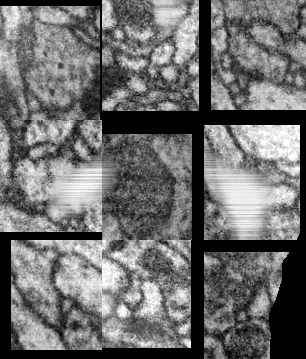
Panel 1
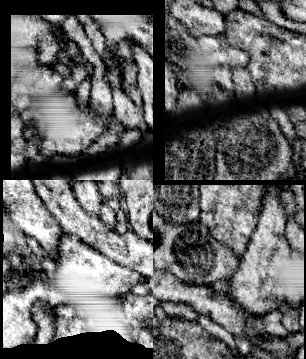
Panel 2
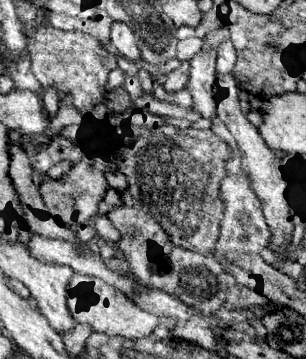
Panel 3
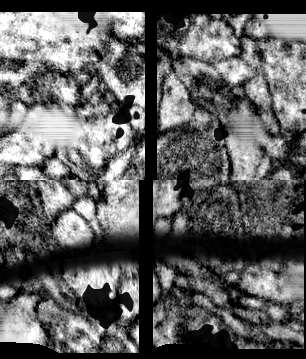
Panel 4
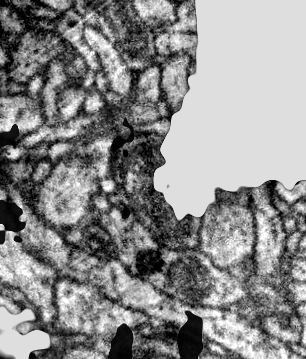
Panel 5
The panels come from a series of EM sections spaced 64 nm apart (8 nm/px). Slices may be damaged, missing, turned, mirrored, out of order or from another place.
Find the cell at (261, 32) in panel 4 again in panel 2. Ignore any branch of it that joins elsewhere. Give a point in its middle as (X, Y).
(226, 2)

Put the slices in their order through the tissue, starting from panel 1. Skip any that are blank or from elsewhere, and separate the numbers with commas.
1, 3, 5, 2, 4

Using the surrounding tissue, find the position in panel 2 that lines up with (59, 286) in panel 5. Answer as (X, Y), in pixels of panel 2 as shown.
(69, 244)

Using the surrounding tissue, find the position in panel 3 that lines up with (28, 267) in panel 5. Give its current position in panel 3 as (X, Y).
(39, 263)

